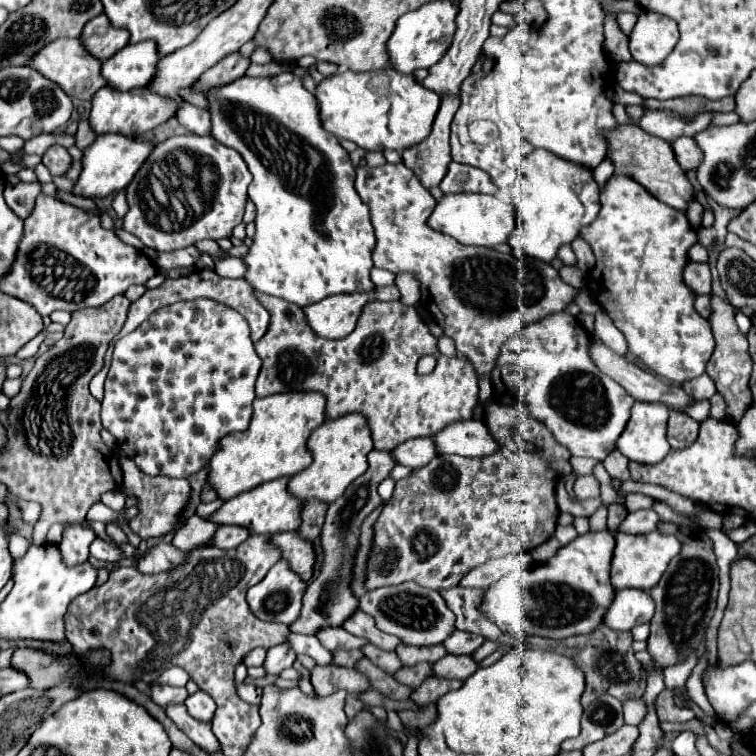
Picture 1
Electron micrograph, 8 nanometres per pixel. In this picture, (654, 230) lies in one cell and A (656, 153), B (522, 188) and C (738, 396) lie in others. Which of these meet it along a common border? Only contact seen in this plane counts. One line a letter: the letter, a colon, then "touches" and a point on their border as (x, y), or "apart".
A: touches (650, 192)
B: touches (597, 214)
C: touches (714, 337)

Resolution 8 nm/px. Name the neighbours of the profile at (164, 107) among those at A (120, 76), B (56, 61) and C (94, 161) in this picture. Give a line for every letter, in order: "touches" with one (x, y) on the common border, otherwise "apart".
A: touches (125, 90)
B: touches (97, 90)
C: touches (118, 134)

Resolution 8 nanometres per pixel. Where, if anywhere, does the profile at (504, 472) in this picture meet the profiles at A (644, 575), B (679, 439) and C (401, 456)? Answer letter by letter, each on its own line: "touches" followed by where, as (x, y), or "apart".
A: apart
B: apart
C: touches (425, 464)

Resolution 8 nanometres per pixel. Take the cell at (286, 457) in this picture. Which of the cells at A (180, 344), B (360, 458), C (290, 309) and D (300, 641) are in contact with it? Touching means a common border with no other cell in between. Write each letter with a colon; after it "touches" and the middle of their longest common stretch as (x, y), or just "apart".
A: touches (232, 432)
B: touches (308, 452)
C: touches (300, 391)
D: apart

